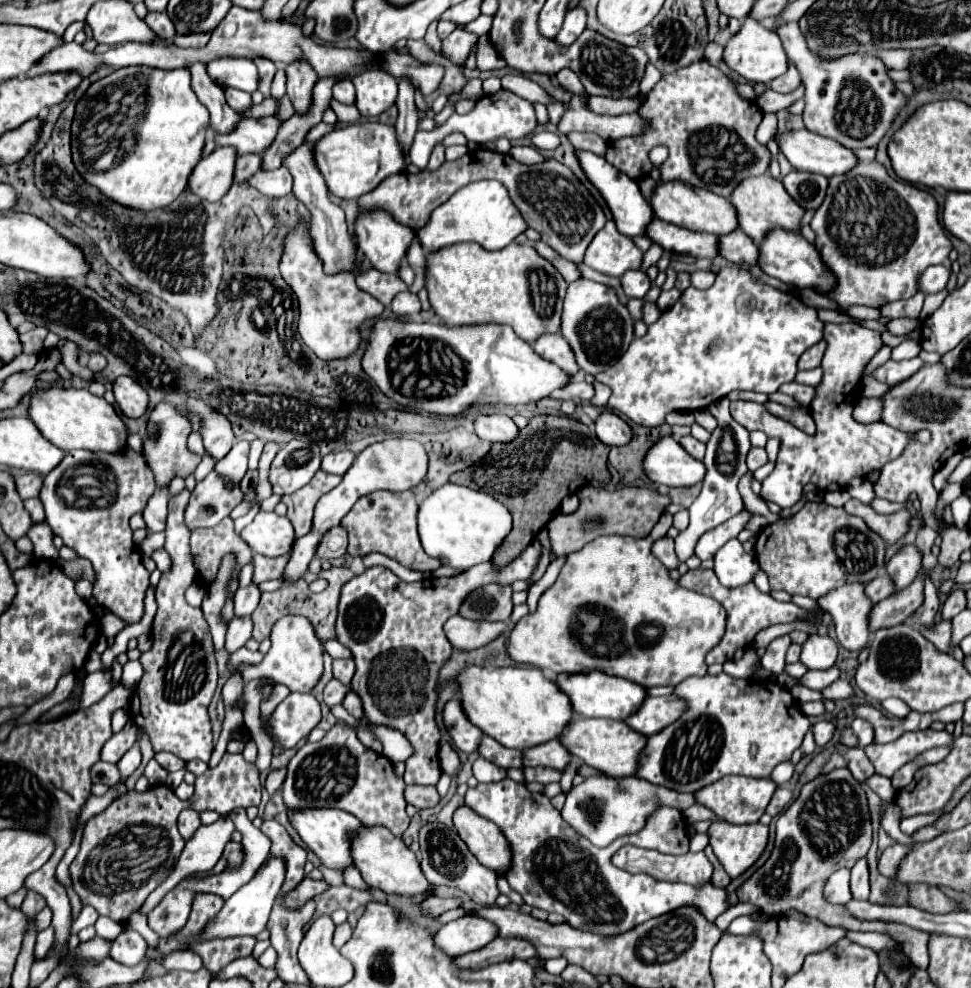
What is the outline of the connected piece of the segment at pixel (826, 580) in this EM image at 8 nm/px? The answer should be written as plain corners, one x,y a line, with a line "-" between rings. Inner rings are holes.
825,501
805,503
799,513
765,527
755,543
755,557
759,567
767,573
771,589
813,599
845,583
873,581
885,565
883,555
885,541
881,541
863,519
849,515
845,509
831,507

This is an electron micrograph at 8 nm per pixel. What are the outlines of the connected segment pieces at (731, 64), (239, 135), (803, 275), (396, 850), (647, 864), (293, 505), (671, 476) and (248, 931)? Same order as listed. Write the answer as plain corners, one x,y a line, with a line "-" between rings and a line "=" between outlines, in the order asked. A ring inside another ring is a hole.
747,17
743,21
743,27
725,43
723,61
729,69
733,69
751,83
769,83
787,71
787,57
779,37
773,31
765,29
759,21
753,21
751,17
=
279,115
263,117
263,119
243,119
237,129
229,135
215,135
217,145
233,145
239,155
245,153
263,153
277,137
277,129
281,127
=
773,229
771,233
767,233
765,241
761,241
759,249
761,249
761,257
757,259
757,265
769,277
781,279
783,283
795,285
799,289
813,287
813,289
829,291
829,289
835,287
835,277
823,265
817,249
805,237
801,237
799,233
787,233
785,229
=
361,825
361,831
357,831
351,841
351,859
353,865
359,869
361,877
365,879
365,883
371,887
401,895
417,895
429,889
429,881
425,879
415,859
415,853
403,843
401,837
395,837
389,829
381,825
377,827
=
629,845
621,847
615,853
613,863
629,873
649,873
655,879
679,881
697,887
707,883
713,873
713,865
709,863
703,851
675,857
=
317,471
315,477
295,493
289,493
283,497
283,503
287,505
287,517
293,523
295,537
303,537
305,533
311,531
313,523
313,507
319,501
321,495
327,493
329,487
341,483
341,475
329,475
325,471
=
671,435
649,447
643,469
655,485
667,487
691,487
705,477
705,465
693,459
=
269,859
269,863
265,863
247,885
243,885
237,893
233,893
231,899
225,901
225,905
213,917
213,921
205,925
201,939
211,941
211,939
227,939
227,937
243,937
243,935
255,937
257,933
261,933
269,919
275,897
283,885
283,879
285,879
285,863
279,859

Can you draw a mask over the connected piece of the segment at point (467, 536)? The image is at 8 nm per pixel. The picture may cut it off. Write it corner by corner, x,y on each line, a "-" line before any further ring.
447,483
419,503
417,525
423,549
429,557
437,557
445,565
465,571
493,557
495,549
511,531
511,513
487,493

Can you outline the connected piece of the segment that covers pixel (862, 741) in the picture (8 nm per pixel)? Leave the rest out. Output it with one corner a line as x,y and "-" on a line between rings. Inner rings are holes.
855,719
851,723
851,729
855,731
855,735
859,737
859,747
865,747
865,745
871,745
873,743
873,727
869,725
869,721
865,719

